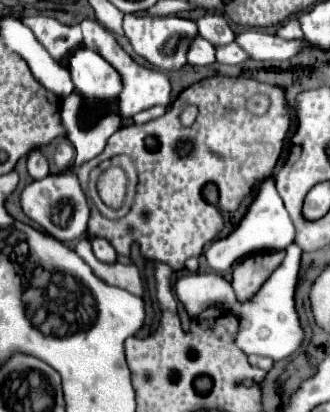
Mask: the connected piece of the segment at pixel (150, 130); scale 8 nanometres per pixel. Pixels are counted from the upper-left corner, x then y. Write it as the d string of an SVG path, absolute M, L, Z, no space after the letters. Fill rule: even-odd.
M214 75L208 79L202 79L200 83L184 89L178 99L174 101L174 105L168 107L168 111L154 119L148 121L144 125L130 125L130 127L122 127L118 129L110 139L106 149L90 163L84 163L82 167L76 169L78 179L82 189L86 191L88 187L88 173L92 167L96 167L98 163L102 163L106 157L114 157L120 153L126 153L134 159L136 169L138 169L138 189L136 189L136 201L130 209L130 213L122 219L116 221L108 221L106 217L102 217L96 207L92 205L92 213L90 213L90 221L88 221L88 237L104 237L106 241L112 243L112 247L120 253L120 255L130 255L130 247L132 243L140 245L140 253L146 259L152 261L162 261L168 263L174 271L184 269L186 259L196 257L202 253L204 245L210 243L224 227L224 219L220 217L220 209L222 211L236 211L240 207L240 203L250 195L252 187L256 183L262 183L264 179L268 179L276 167L276 161L282 153L282 145L284 139L288 135L290 129L290 107L286 101L286 93L282 87L278 85L266 85L266 83L258 83L256 79L244 79L244 77L224 77L224 75ZM252 95L266 95L270 101L270 107L266 109L264 115L256 115L252 113L246 103ZM186 105L196 105L198 107L198 117L194 121L194 125L184 127L180 123L180 113L184 111ZM206 183L214 183L218 187L220 193L220 201L218 207L208 205L202 197L202 189Z

